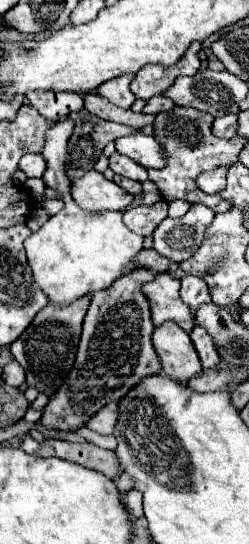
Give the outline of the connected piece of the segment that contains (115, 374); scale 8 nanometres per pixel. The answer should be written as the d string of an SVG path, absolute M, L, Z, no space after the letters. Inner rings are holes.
M134 270L92 296L72 372L62 388L56 390L56 396L46 404L40 420L44 428L74 432L86 426L88 416L96 414L104 404L122 400L140 380L162 372L158 354L152 346L154 324L150 320L150 306L142 294L142 286L152 278L154 274L148 270Z

